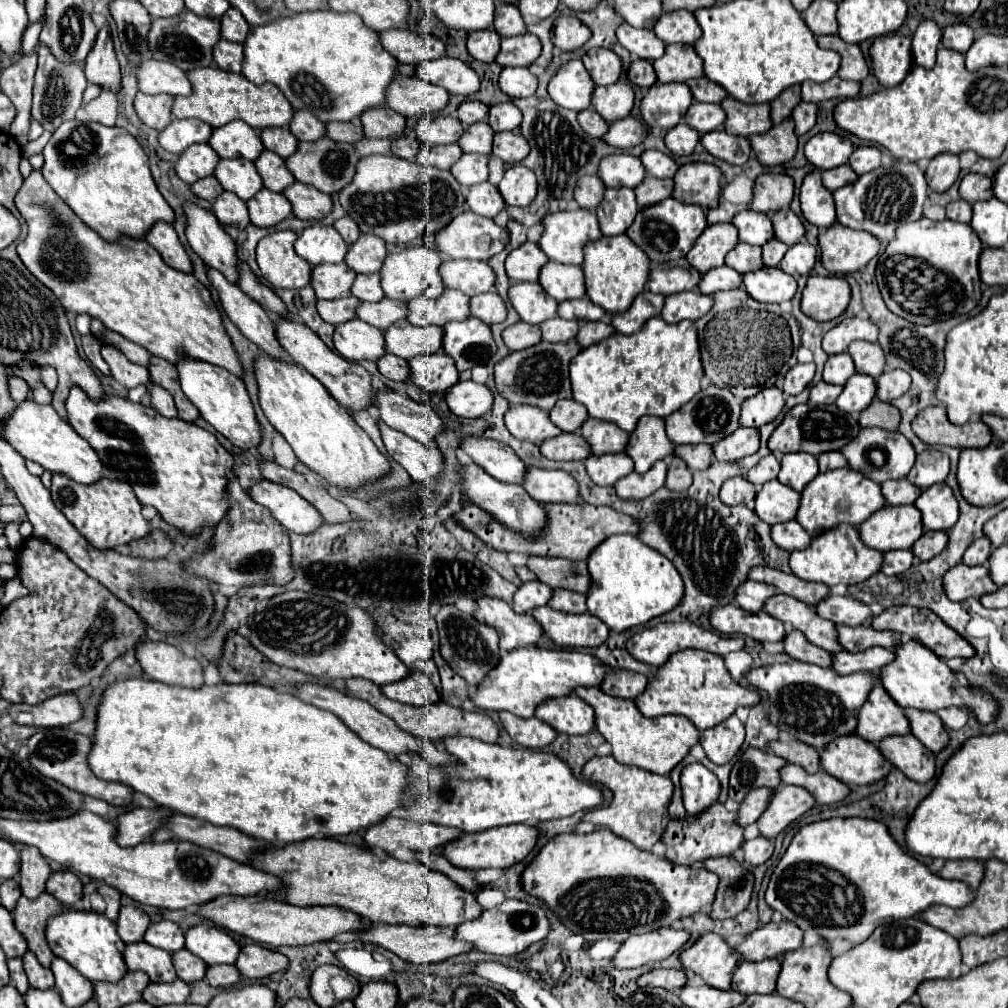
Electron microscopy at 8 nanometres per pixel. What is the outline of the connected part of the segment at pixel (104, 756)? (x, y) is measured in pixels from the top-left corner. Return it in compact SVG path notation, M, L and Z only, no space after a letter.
M131 678L109 684L97 704L97 720L95 720L95 734L93 744L89 750L89 768L95 772L101 780L115 780L121 782L135 792L141 792L149 796L157 806L163 806L171 812L179 812L185 816L193 816L199 820L205 820L215 826L231 826L239 832L253 836L255 840L263 840L269 844L287 844L297 842L303 838L331 838L331 836L343 836L355 830L365 830L371 824L377 824L383 820L391 810L397 806L403 806L403 792L407 788L407 766L401 764L397 758L391 758L383 754L383 750L375 750L373 746L367 746L353 730L349 730L335 714L329 714L327 710L321 710L317 706L305 704L299 698L295 698L291 692L277 692L269 686L235 686L235 684L217 684L217 686L201 686L201 688L183 688L183 686L169 686L155 680L145 678Z

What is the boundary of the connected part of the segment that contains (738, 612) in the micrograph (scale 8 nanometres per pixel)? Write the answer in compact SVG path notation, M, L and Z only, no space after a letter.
M733 604L713 608L711 626L721 634L745 634L761 642L777 642L785 636L781 620L765 614L763 610L759 614L747 614L747 610L737 608Z

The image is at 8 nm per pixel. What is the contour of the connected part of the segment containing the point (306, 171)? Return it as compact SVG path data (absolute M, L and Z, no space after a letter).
M325 136L317 142L299 142L297 152L293 156L289 156L285 162L287 162L287 168L293 172L295 180L311 184L325 194L333 194L333 192L343 190L343 186L347 186L351 182L351 178L355 176L355 166L359 162L359 156L357 156L353 144L333 142L331 138Z

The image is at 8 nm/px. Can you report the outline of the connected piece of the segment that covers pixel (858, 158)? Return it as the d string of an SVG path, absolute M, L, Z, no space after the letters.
M859 146L851 154L849 164L861 176L861 174L867 174L867 172L879 168L881 166L881 156L883 156L881 150L875 148L875 146Z

